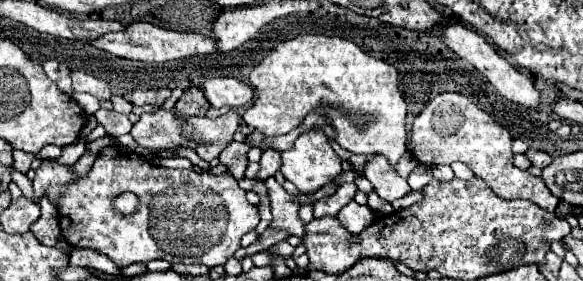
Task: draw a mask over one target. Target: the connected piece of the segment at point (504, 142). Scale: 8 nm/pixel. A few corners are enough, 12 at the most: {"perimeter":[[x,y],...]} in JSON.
{"perimeter":[[456,92],[412,123],[424,165],[466,163],[502,199],[554,211],[542,177],[512,163],[512,137]]}

